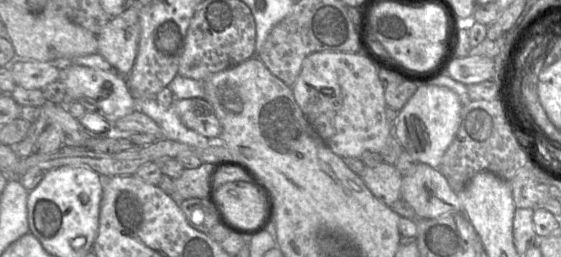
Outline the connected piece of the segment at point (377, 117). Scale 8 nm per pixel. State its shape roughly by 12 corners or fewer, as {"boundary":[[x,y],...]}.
{"boundary":[[307,56],[294,99],[341,158],[392,135],[367,57]]}

